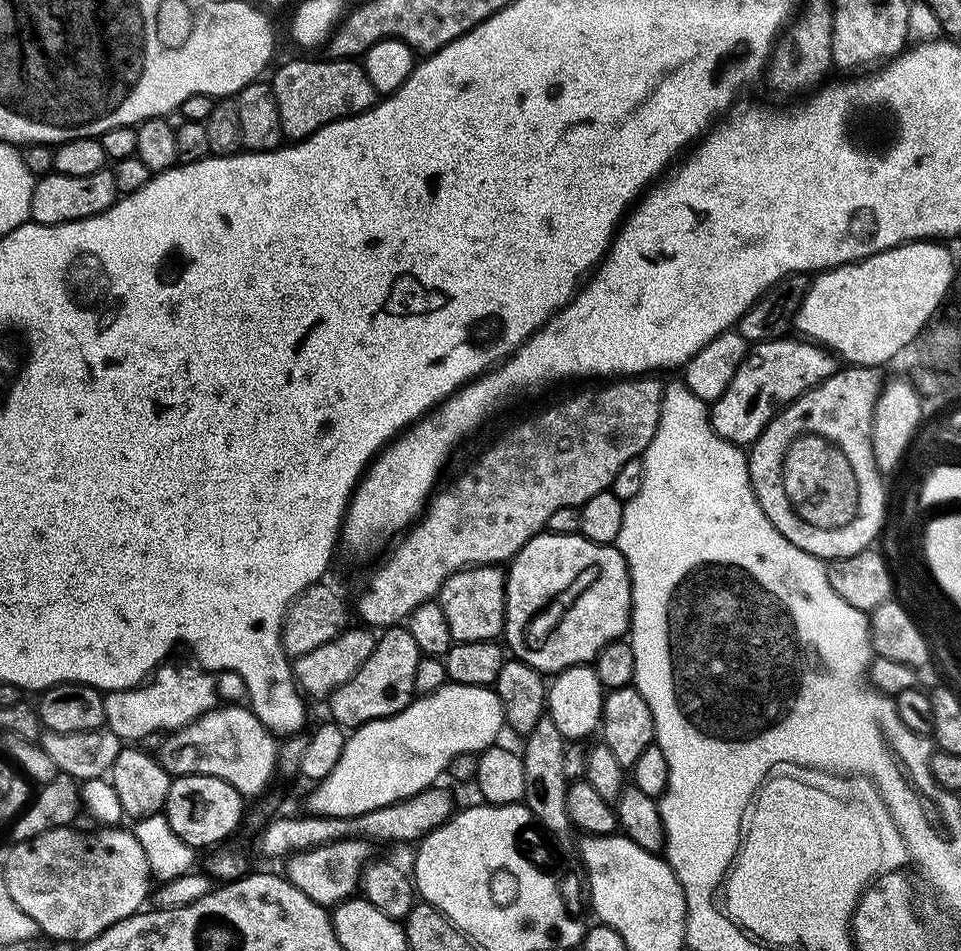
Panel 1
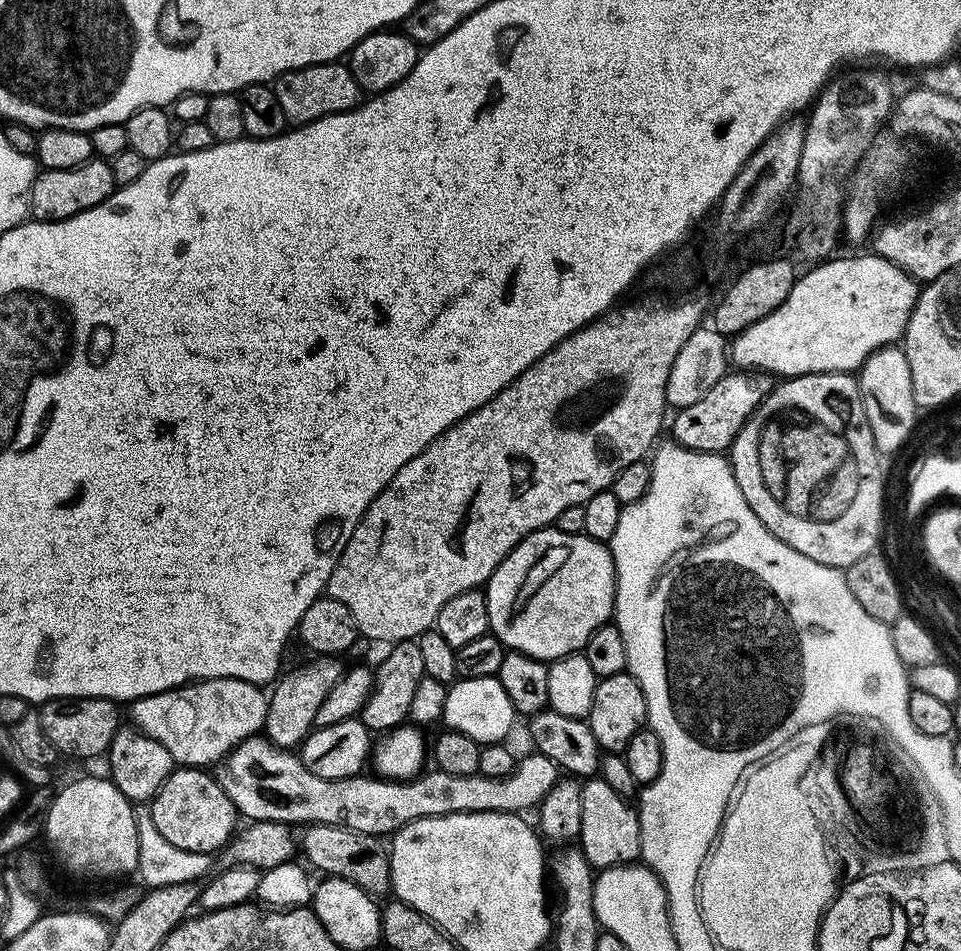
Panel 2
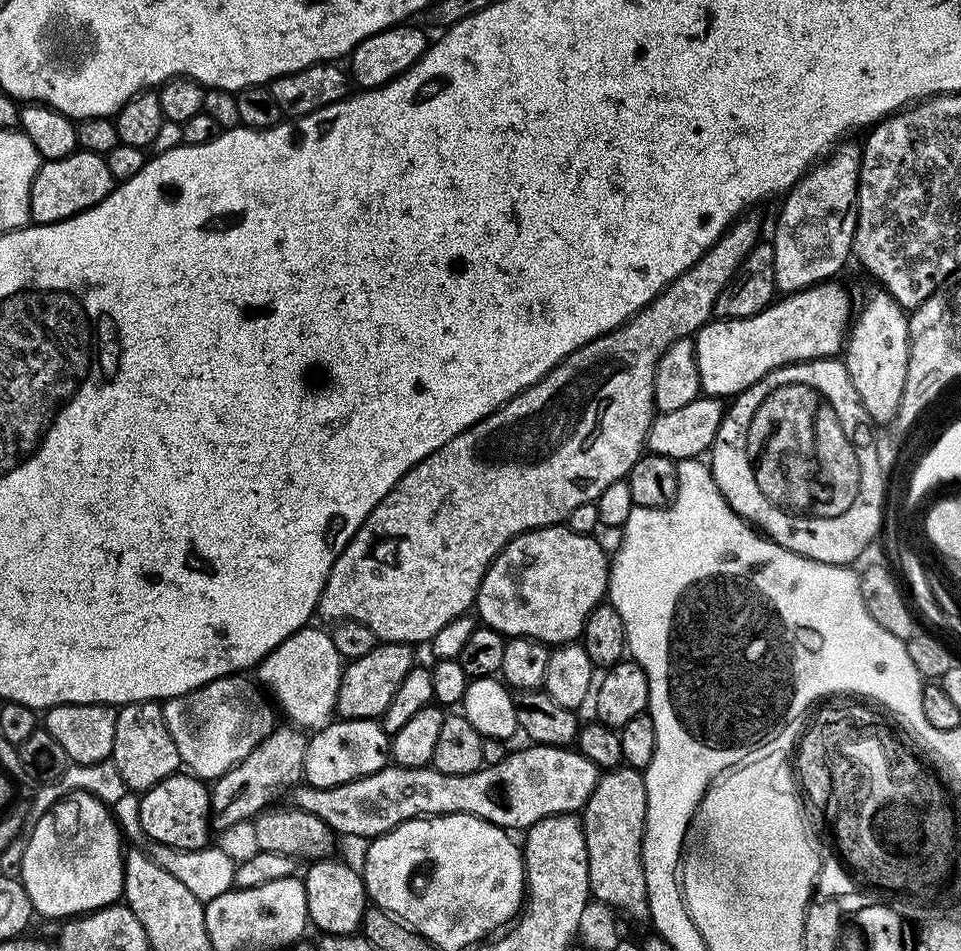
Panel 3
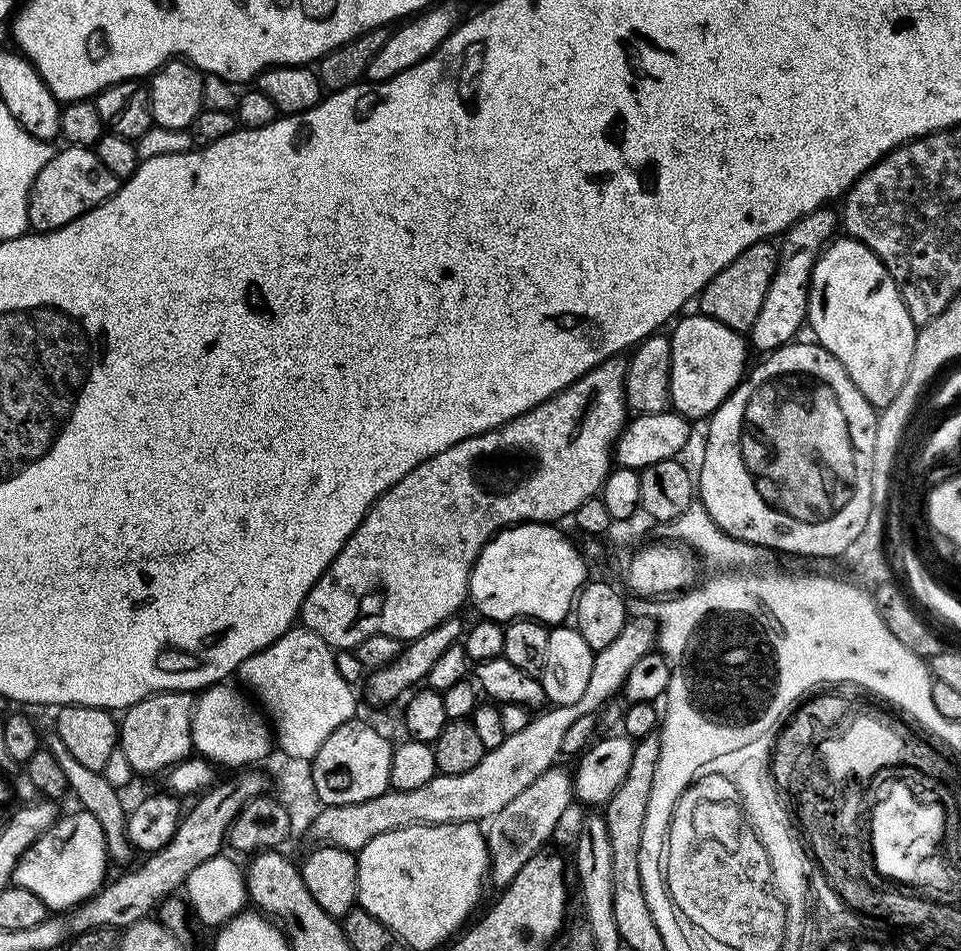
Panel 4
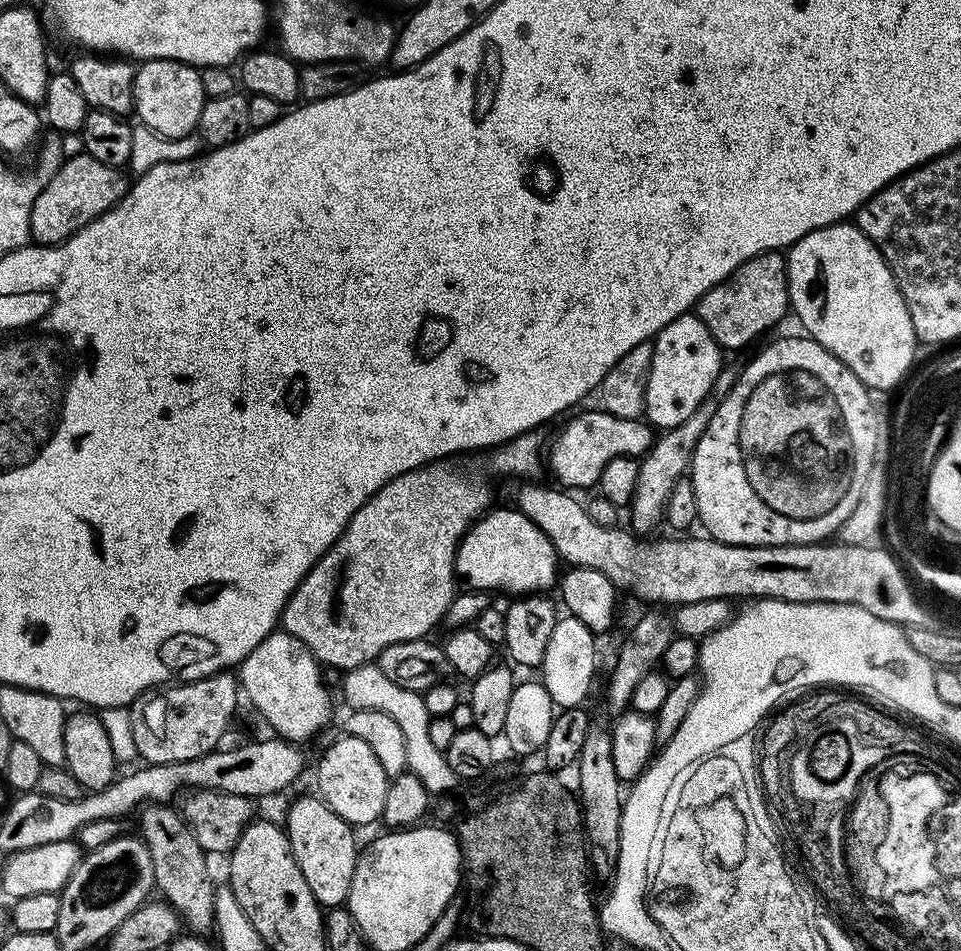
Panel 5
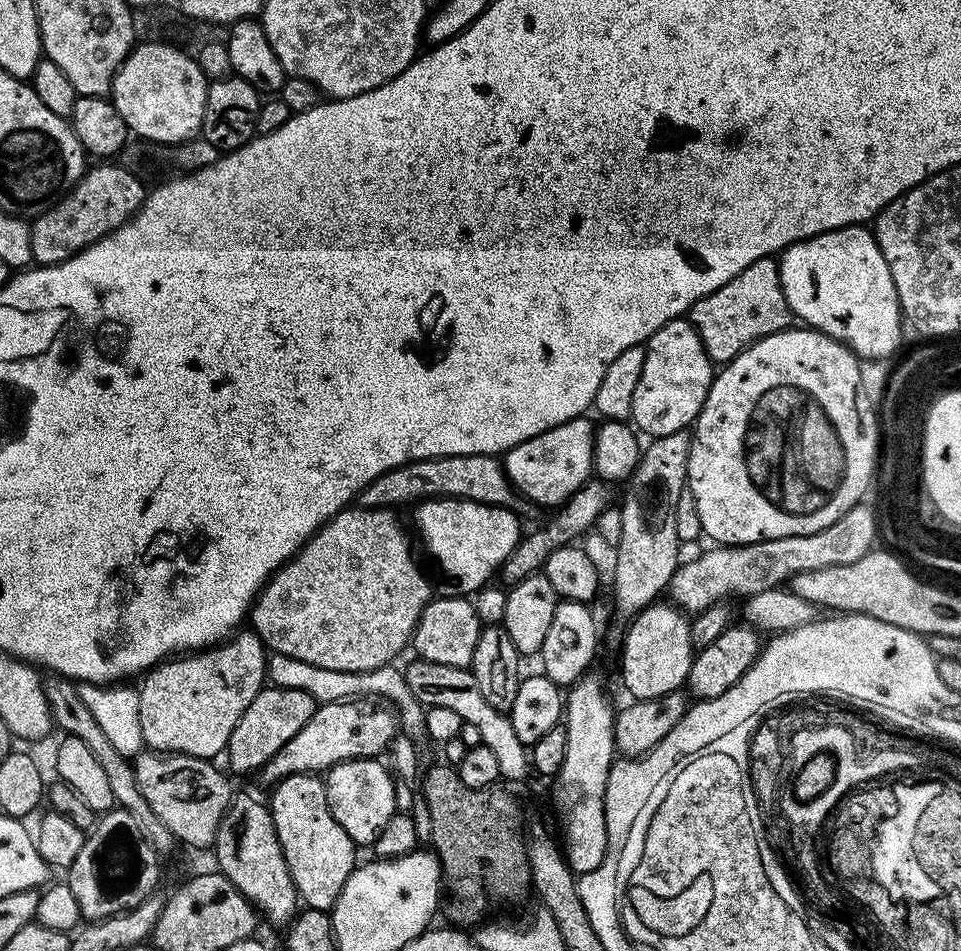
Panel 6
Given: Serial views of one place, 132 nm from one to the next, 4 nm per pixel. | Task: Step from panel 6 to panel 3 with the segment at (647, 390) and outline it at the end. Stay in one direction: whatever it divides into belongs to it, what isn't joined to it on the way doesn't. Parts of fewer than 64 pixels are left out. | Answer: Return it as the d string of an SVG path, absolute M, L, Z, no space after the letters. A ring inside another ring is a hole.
M825 282L823 284L815 284L812 288L807 288L801 292L794 292L785 295L783 298L777 299L768 305L758 314L754 314L750 318L742 318L741 320L726 320L723 318L713 318L707 324L703 324L699 332L694 337L696 346L696 373L700 379L700 390L703 395L714 396L717 398L735 398L740 392L745 392L750 386L754 386L754 382L758 382L762 378L766 378L766 374L770 374L776 368L785 368L787 364L800 364L803 360L826 360L836 358L841 355L842 349L846 343L846 337L850 331L850 325L854 319L854 307L852 308L852 300L848 297L848 292L842 285L836 284L840 282Z

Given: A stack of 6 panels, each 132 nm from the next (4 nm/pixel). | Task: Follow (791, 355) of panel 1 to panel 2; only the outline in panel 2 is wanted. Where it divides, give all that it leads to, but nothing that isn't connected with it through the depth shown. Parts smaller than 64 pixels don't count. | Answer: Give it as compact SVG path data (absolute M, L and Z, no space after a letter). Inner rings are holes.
M729 370L720 381L711 388L705 396L694 406L686 406L671 417L670 428L677 441L685 448L692 448L695 452L727 453L732 447L738 430L754 414L758 407L774 387L774 380L769 373L755 370Z

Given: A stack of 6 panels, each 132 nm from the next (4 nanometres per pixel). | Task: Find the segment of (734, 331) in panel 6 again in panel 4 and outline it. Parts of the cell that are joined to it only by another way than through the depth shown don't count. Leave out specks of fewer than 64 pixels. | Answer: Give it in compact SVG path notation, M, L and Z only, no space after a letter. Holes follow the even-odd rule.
M759 240L754 246L742 250L742 254L738 254L738 258L734 258L726 270L714 274L714 278L710 278L710 282L701 290L698 297L699 315L722 322L722 326L735 332L747 333L754 326L754 318L758 318L758 310L762 310L762 301L766 298L766 290L770 290L779 261L777 245L767 240Z

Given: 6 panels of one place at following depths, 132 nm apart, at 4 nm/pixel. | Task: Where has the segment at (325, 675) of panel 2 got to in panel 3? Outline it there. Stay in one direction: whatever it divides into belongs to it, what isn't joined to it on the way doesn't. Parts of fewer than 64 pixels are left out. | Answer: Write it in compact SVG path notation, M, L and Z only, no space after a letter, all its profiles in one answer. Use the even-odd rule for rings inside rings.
M277 726L255 748L246 754L226 774L222 774L211 785L212 815L210 824L213 829L224 832L235 824L251 821L273 803L279 788L291 789L304 780L304 763L309 737L299 727Z

